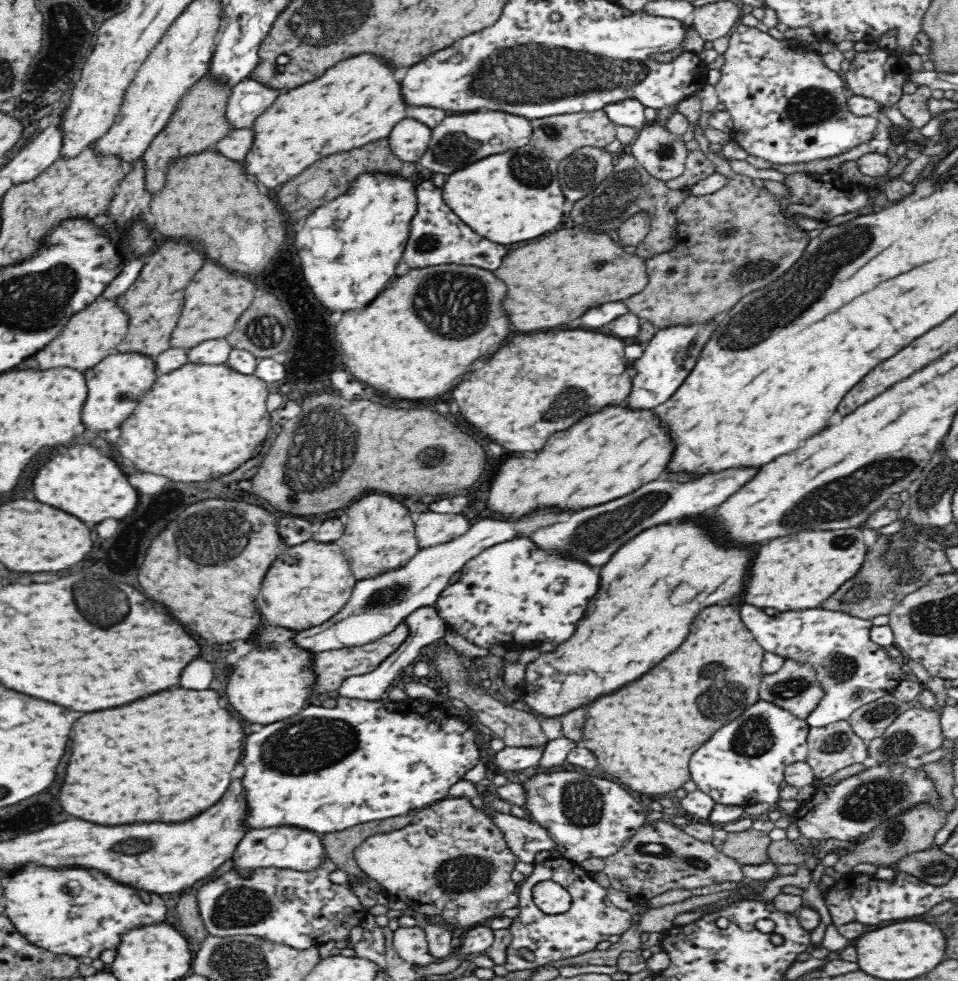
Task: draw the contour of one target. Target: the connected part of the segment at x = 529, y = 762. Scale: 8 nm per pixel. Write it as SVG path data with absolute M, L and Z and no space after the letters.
M536 744L536 746L512 746L504 747L494 756L493 773L510 772L531 772L536 768L542 758L545 744Z

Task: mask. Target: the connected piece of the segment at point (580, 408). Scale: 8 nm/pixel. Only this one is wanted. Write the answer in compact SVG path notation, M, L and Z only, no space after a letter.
M564 330L544 332L534 336L514 336L506 346L490 356L478 372L468 372L462 382L454 388L454 400L458 402L464 418L474 424L482 434L514 452L536 452L542 450L546 438L558 430L566 430L590 412L602 406L616 406L624 402L632 388L628 370L630 362L624 356L624 342L606 334L588 330Z

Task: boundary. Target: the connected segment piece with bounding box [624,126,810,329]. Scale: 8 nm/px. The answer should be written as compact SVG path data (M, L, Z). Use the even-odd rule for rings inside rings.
M703 126L696 128L694 138L700 151L714 162L716 173L729 178L728 182L712 194L690 195L678 206L677 244L671 251L645 260L649 276L646 290L624 300L636 316L646 318L658 329L710 320L727 312L747 294L780 279L802 256L810 240L804 229L786 223L778 201L766 188L755 190L750 177L735 173L726 160L713 155L703 133Z

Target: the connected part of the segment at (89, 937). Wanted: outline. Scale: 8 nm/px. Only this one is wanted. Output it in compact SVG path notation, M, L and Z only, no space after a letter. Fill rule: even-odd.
M28 864L16 870L6 880L4 886L6 900L6 917L10 919L18 932L28 939L29 943L52 954L68 956L88 956L98 959L102 950L118 948L120 934L142 924L162 922L166 916L163 897L152 894L150 902L144 902L136 890L112 882L106 874L86 872L86 870L52 870L46 866ZM70 916L82 920L68 920ZM108 918L110 920L98 920Z

